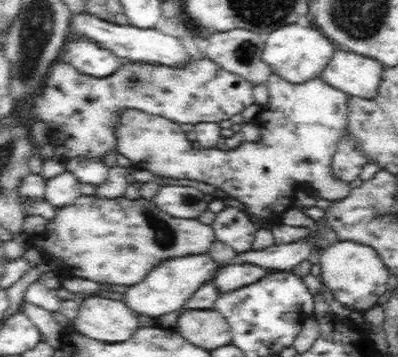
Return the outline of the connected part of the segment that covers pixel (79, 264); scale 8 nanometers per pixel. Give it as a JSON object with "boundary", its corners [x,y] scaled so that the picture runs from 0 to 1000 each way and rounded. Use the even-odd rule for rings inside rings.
{"boundary":[[[204,543],[181,571],[141,580],[141,594],[106,655],[78,661],[70,692],[90,695],[116,728],[151,728],[153,751],[181,756],[178,773],[249,796],[347,796],[417,725],[520,711],[545,675],[530,630],[407,594],[382,557],[354,549],[327,560]]]}

